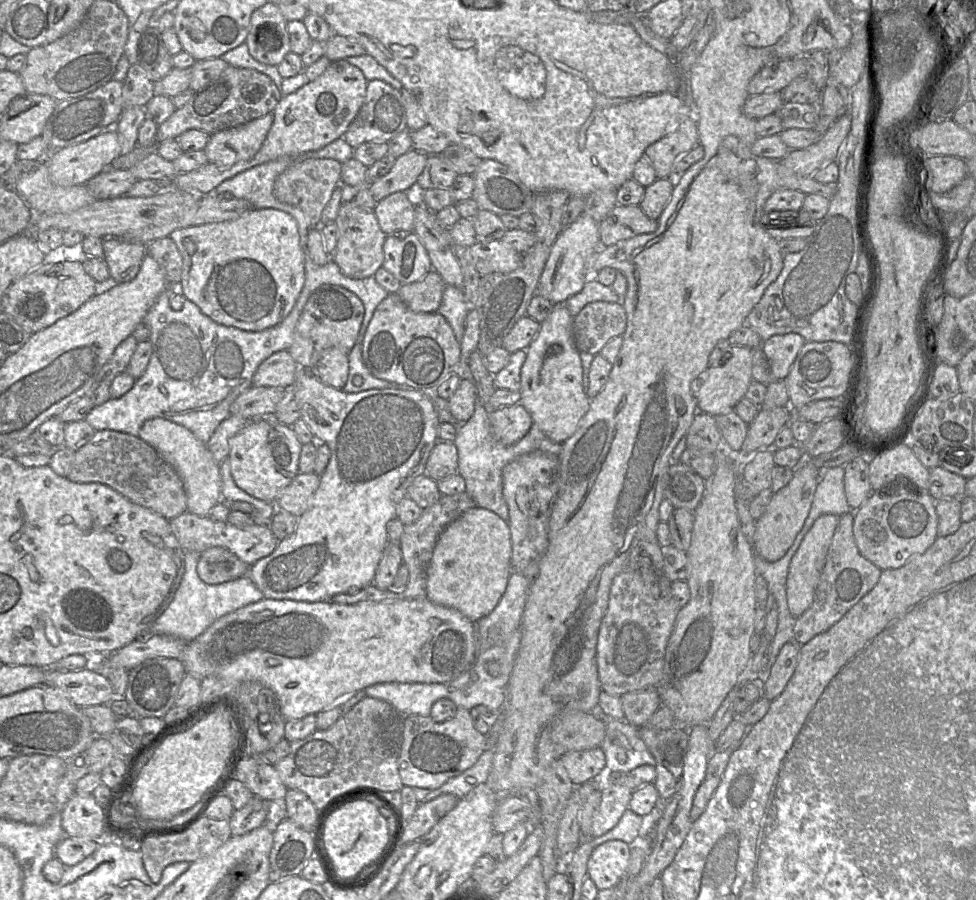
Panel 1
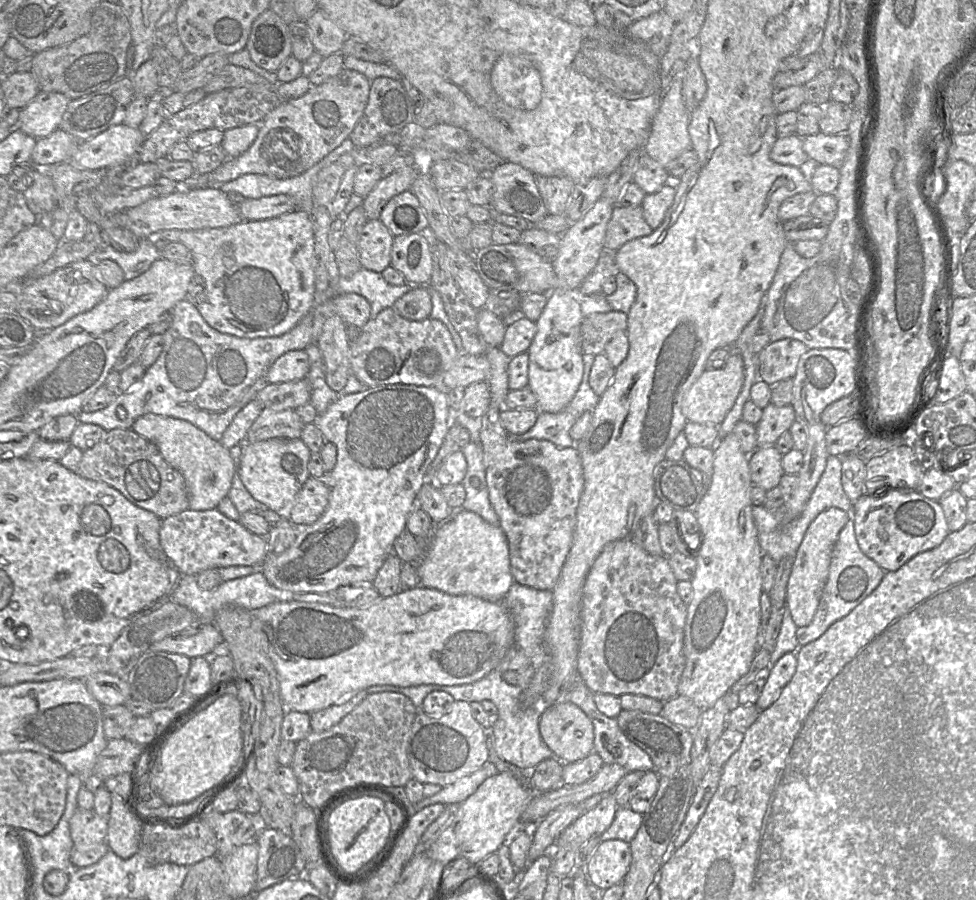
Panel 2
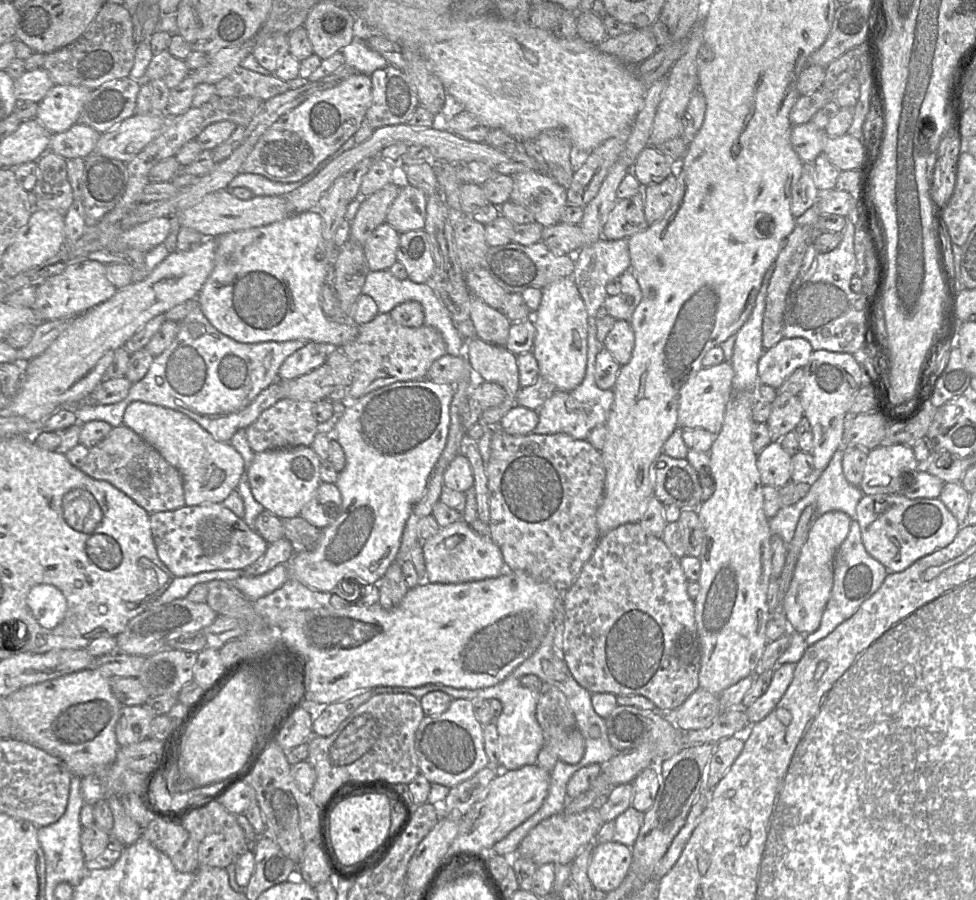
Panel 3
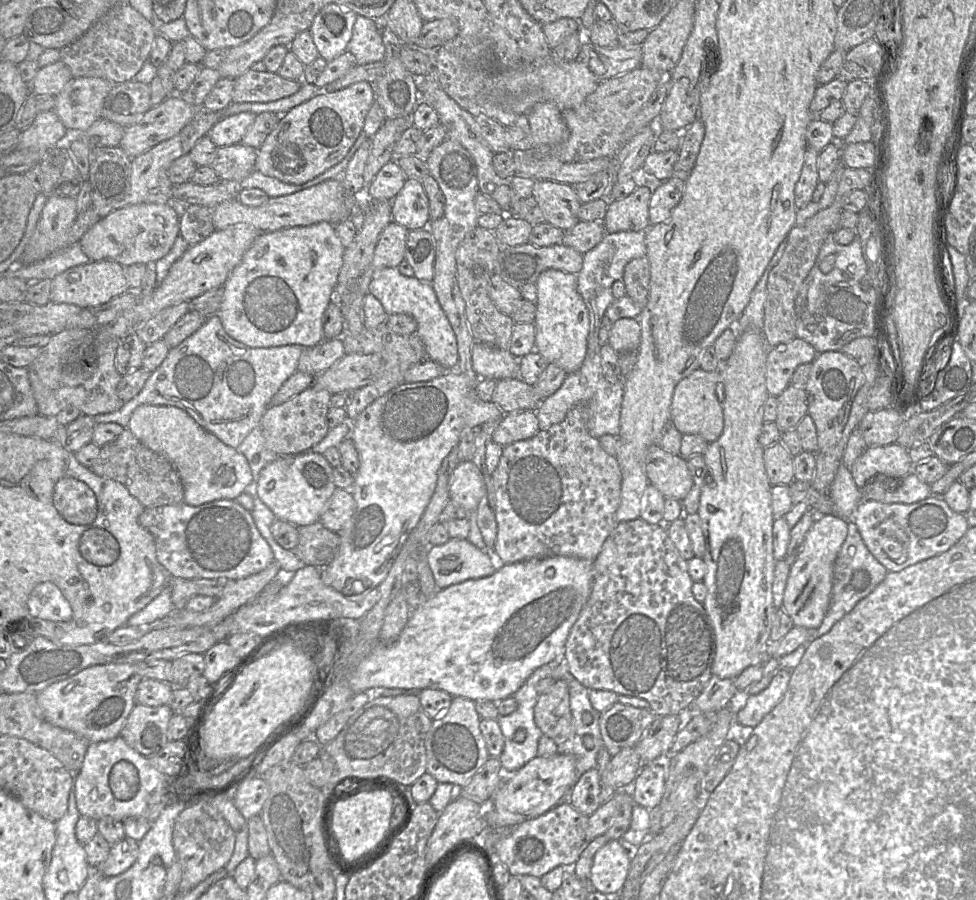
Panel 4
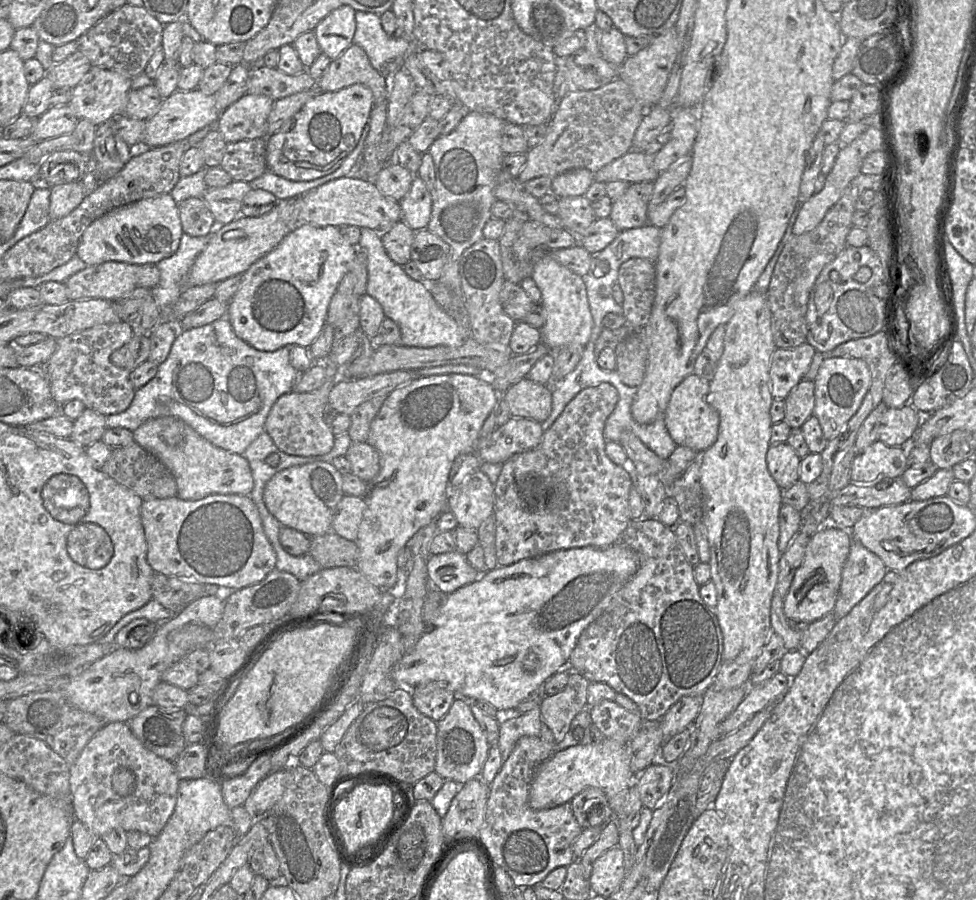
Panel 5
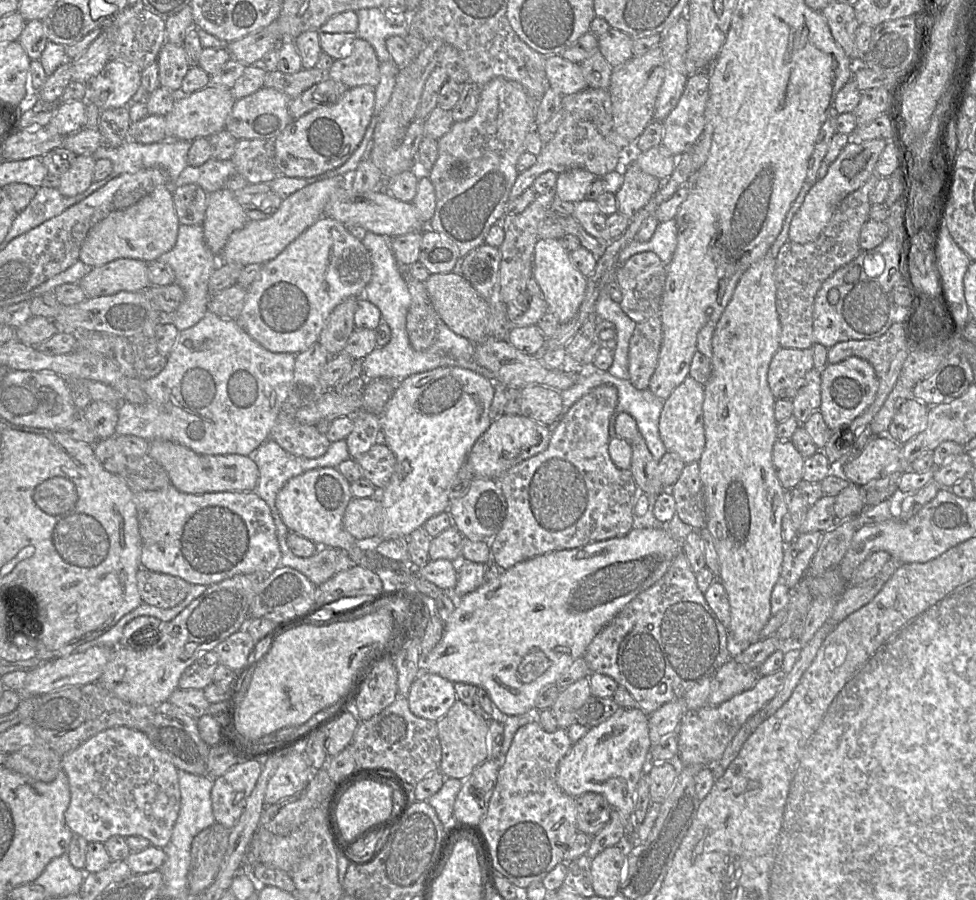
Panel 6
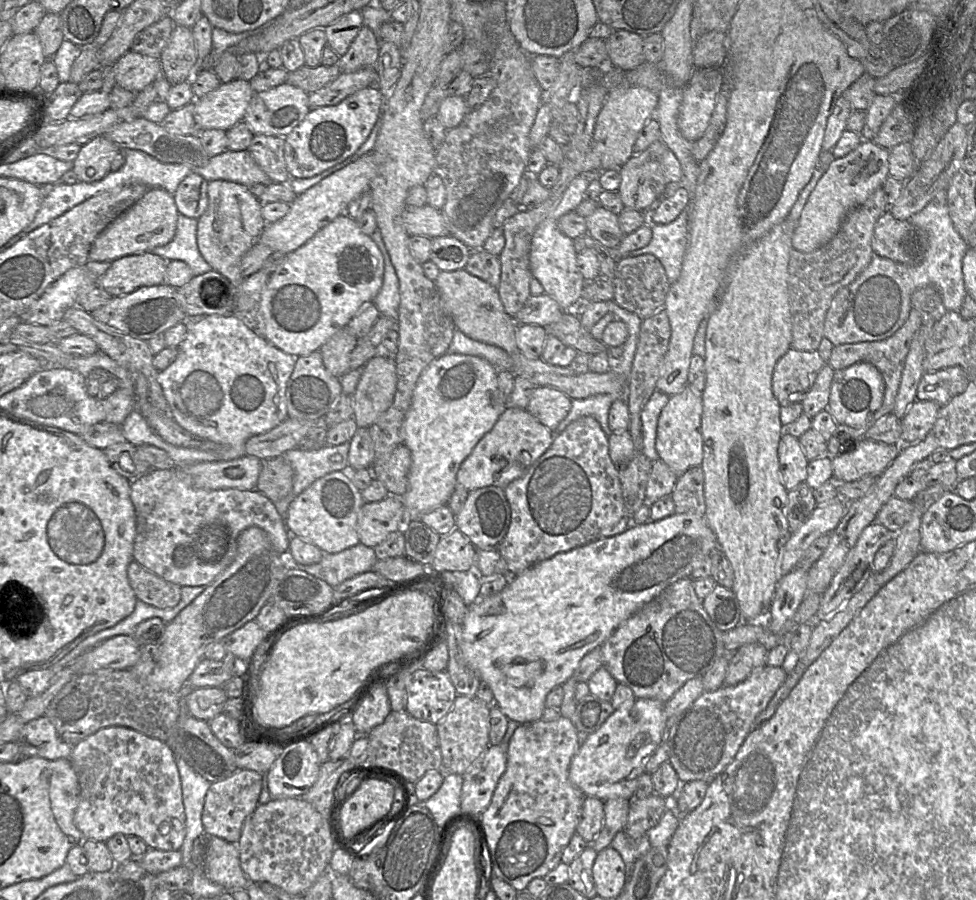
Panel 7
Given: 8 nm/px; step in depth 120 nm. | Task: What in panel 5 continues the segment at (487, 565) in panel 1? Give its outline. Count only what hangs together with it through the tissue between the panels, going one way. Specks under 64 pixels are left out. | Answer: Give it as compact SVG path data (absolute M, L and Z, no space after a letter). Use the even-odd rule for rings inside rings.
M457 550L431 555L427 571L428 577L445 595L476 581L480 576L469 564L466 555Z

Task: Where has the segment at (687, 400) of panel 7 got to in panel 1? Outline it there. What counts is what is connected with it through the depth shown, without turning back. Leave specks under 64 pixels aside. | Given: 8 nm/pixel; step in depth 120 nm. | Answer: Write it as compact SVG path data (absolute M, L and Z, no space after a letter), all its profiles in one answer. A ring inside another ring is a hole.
M732 346L731 358L715 368L707 368L695 387L698 412L718 416L734 410L737 403L745 397L752 380L752 349L745 346Z

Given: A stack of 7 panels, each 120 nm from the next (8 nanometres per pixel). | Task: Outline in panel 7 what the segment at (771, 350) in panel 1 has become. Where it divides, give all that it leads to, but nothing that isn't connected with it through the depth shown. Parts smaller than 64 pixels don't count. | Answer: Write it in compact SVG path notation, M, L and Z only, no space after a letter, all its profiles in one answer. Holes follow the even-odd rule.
M789 348L777 361L772 375L772 391L780 406L802 402L825 364L817 350Z

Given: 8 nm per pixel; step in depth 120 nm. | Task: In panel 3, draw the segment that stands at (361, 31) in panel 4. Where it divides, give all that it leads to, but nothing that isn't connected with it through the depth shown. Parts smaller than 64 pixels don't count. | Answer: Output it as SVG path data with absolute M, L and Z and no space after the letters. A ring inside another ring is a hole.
M357 35L341 52L345 57L347 66L353 67L359 73L368 76L371 76L377 69L382 69L389 65L381 54L369 48L366 41Z

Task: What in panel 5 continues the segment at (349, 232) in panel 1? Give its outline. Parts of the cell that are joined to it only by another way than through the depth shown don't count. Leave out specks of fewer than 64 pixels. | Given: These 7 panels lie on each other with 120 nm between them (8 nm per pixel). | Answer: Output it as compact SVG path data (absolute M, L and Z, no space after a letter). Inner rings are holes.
M398 221L381 233L383 246L389 257L403 266L411 261L411 247L415 231L403 221Z

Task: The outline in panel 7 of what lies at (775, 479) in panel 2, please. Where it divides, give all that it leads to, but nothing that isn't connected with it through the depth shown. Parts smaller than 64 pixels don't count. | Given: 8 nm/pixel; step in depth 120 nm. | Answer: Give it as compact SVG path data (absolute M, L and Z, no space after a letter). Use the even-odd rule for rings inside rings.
M786 432L782 434L778 445L778 459L780 478L787 491L805 482L809 460L798 438Z

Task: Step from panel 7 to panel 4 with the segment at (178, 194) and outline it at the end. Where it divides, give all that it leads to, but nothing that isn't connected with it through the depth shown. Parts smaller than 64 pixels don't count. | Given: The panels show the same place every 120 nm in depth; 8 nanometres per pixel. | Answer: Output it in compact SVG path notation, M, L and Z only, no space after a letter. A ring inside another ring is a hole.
M190 204L180 217L180 236L190 246L204 240L214 230L211 209L205 206Z

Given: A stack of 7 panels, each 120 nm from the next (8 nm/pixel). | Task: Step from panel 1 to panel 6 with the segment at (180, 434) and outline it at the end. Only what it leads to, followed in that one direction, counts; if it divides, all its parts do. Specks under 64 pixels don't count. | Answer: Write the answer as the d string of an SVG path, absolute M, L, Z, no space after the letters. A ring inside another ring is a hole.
M167 440L150 441L149 453L167 471L171 484L181 492L204 494L222 491L256 492L259 471L253 457L248 455L201 455Z

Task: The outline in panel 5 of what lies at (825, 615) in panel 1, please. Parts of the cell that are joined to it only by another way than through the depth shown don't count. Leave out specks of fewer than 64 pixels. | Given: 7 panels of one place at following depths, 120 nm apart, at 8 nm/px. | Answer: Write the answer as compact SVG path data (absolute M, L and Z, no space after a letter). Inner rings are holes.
M852 539L833 609L836 619L847 615L883 579L887 571L879 556Z

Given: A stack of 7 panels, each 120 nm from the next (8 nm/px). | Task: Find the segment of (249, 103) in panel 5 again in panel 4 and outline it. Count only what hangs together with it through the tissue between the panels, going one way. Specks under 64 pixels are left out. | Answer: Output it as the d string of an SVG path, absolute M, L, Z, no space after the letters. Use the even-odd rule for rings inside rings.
M240 112L221 119L208 131L207 135L217 147L240 143L256 114Z

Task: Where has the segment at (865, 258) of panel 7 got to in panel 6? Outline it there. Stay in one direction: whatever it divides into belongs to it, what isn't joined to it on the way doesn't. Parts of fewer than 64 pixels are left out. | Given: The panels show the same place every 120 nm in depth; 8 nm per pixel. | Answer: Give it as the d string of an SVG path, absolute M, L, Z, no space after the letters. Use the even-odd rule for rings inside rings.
M871 175L862 187L847 195L840 202L829 223L816 240L803 245L788 240L780 248L775 262L774 281L776 286L776 309L781 324L780 346L782 348L807 349L814 345L813 306L815 295L827 278L859 255L861 251L859 246L860 231L863 224L869 220L871 207L869 194L875 188L879 178L881 177Z

